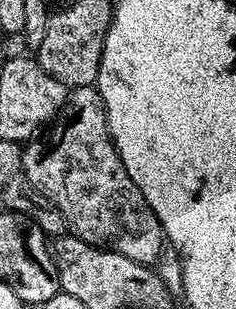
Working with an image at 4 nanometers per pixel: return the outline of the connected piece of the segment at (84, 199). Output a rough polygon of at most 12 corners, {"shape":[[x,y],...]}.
{"shape":[[97,87],[25,141],[27,185],[84,242],[153,265],[162,224]]}

